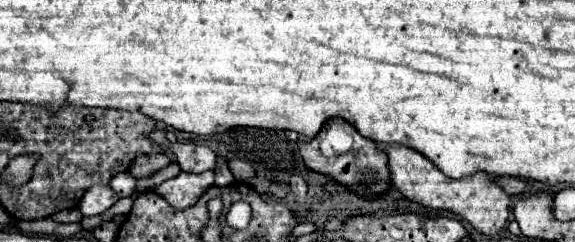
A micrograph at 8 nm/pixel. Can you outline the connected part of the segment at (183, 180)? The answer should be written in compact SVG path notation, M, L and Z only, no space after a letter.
M182 171L152 191L168 199L170 205L174 205L176 209L184 209L194 205L200 199L200 195L212 185L214 185L214 171L204 171L198 175Z

